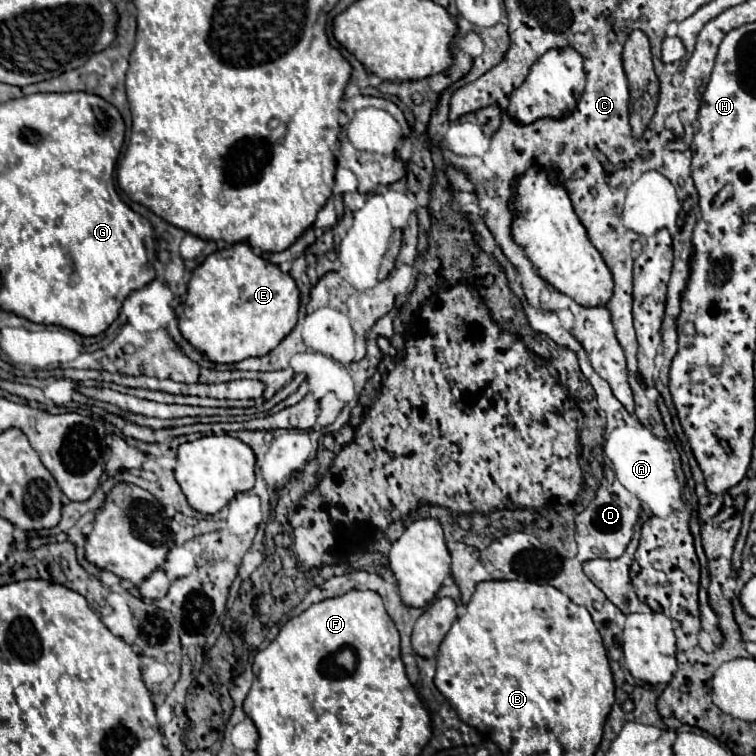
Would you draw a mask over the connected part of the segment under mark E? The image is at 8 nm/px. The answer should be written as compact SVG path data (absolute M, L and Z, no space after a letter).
M236 243L208 255L192 271L184 311L178 315L178 329L184 339L204 355L204 359L212 363L238 363L248 357L270 353L294 329L298 321L298 305L300 293L294 279L288 273L282 273L276 265L254 255L250 245Z

